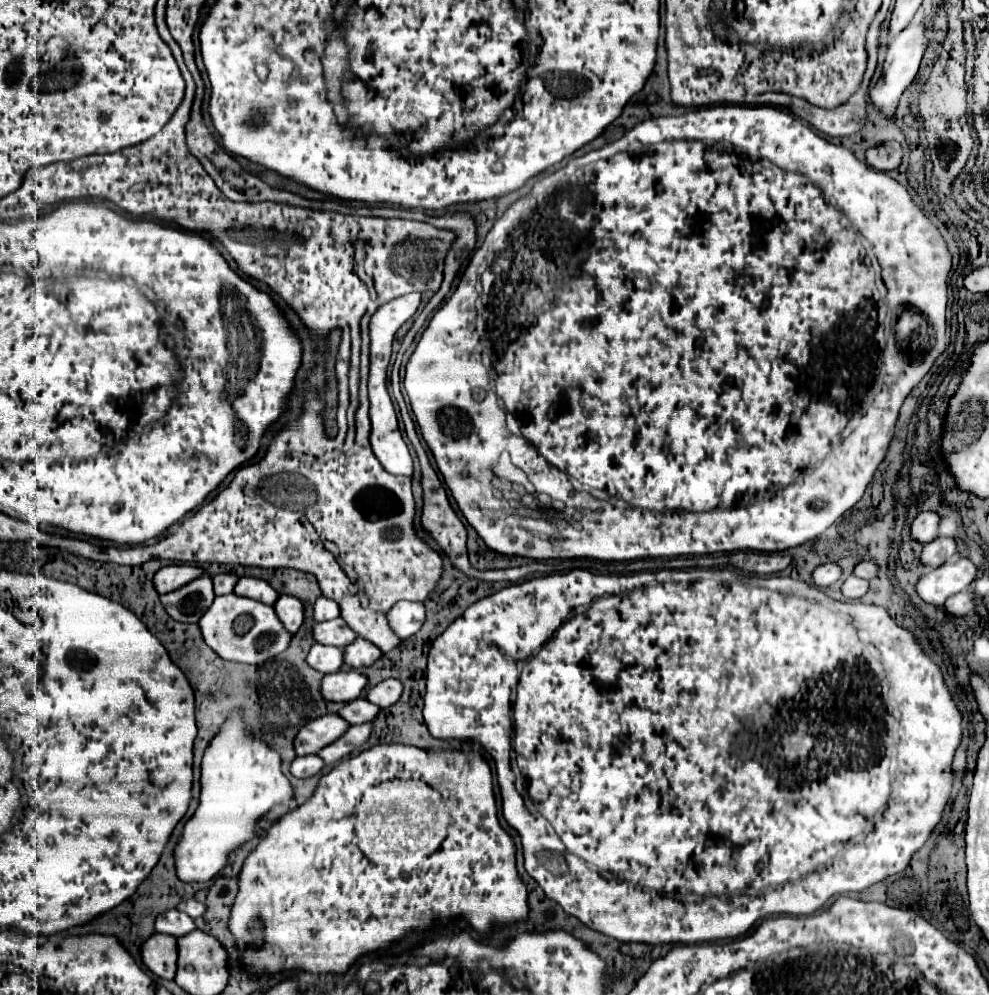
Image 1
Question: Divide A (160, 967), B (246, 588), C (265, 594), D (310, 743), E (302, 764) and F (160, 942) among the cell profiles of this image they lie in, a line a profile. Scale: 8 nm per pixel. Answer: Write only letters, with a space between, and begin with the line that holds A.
A F
B C
D
E

